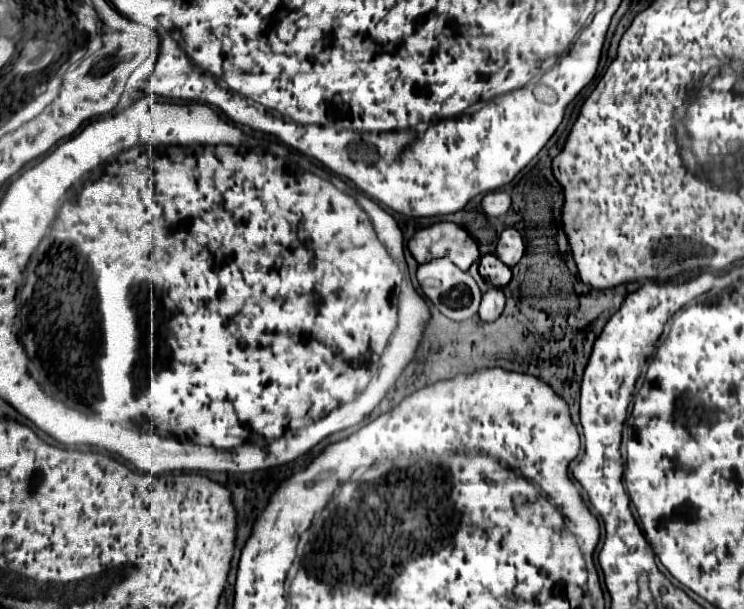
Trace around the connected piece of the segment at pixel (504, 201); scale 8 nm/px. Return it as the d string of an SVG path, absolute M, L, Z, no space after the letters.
M492 191L482 199L482 209L492 217L504 215L510 209L510 195L506 191Z

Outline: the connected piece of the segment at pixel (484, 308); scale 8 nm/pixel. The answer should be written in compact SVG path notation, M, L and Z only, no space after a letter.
M490 287L484 295L482 295L482 303L480 303L480 319L482 321L494 321L496 317L500 317L504 309L504 293L500 287Z

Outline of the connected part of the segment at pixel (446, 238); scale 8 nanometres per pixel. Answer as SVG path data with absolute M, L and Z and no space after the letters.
M440 221L416 231L408 241L408 249L420 265L432 259L450 257L452 263L462 271L468 271L468 267L480 259L478 245L468 231L448 221Z

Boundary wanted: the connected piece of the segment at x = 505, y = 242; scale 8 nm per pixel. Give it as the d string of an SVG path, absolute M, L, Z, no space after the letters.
M508 227L508 229L502 231L498 245L496 245L496 255L508 267L514 267L522 259L524 241L522 241L522 235L514 227Z

